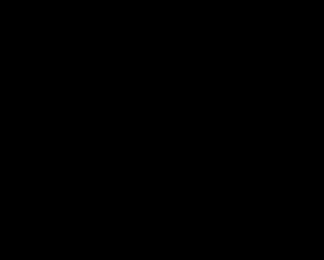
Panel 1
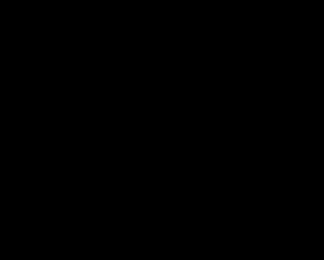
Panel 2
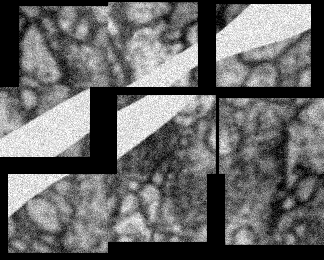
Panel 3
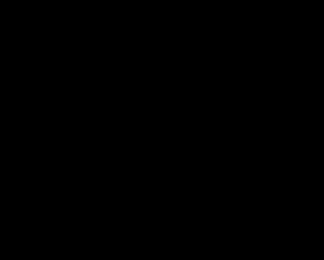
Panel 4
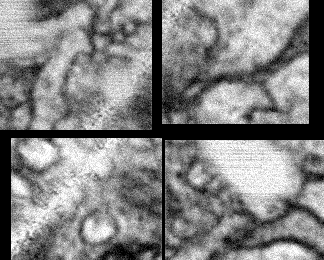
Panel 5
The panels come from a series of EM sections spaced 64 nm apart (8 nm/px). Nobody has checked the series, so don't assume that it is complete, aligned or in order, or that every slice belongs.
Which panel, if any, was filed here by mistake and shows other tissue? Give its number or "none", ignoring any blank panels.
none

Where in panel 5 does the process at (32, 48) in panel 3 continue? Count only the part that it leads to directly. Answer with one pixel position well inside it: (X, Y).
(138, 6)

